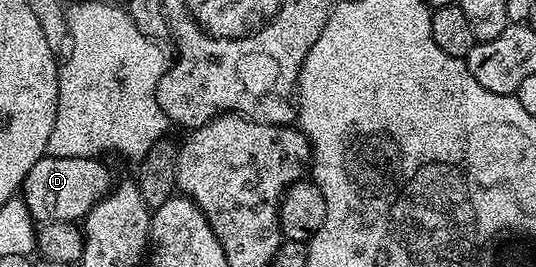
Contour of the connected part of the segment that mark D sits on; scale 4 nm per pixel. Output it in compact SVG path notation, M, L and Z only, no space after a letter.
M45 154L41 160L34 162L22 185L22 199L33 221L83 221L88 211L114 187L112 172L102 161L90 156L66 158Z

